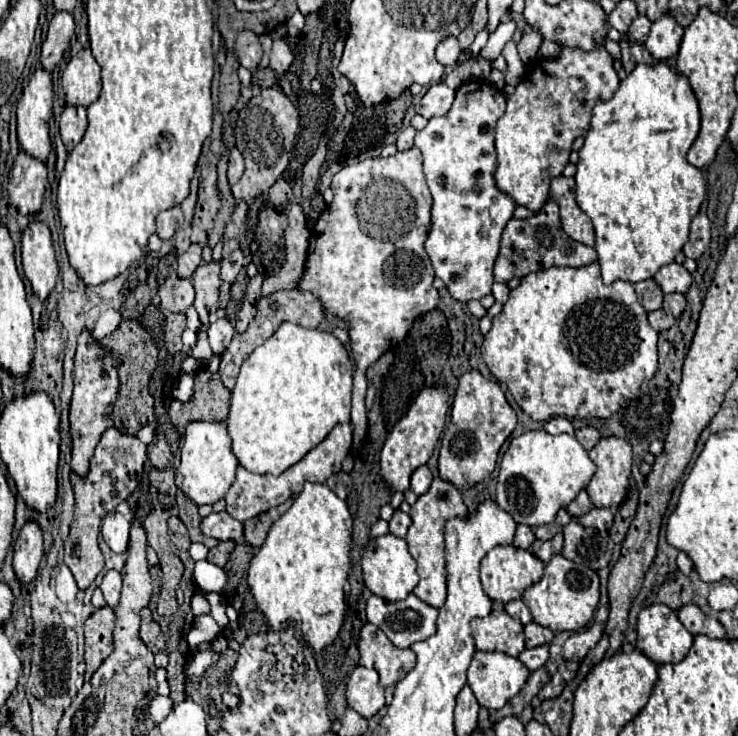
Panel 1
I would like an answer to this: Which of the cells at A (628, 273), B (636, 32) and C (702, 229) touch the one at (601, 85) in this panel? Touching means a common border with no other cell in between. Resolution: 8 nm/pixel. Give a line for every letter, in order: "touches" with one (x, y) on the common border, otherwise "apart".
A: touches (596, 103)
B: apart
C: apart

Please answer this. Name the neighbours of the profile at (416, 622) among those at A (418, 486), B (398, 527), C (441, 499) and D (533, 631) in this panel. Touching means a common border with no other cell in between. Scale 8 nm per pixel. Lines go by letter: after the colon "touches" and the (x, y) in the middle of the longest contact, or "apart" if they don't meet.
A: apart
B: apart
C: touches (424, 600)
D: apart

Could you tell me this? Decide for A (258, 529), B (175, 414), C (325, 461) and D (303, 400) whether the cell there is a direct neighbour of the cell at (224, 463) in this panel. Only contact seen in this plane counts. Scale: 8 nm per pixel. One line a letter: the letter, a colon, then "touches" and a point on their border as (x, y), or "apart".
A: apart
B: touches (201, 420)
C: touches (232, 483)
D: touches (230, 444)

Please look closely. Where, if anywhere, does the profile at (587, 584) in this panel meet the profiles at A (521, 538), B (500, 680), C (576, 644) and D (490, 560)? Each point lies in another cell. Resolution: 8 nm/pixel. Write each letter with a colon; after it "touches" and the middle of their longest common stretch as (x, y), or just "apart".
A: apart
B: apart
C: touches (583, 628)
D: touches (535, 582)

